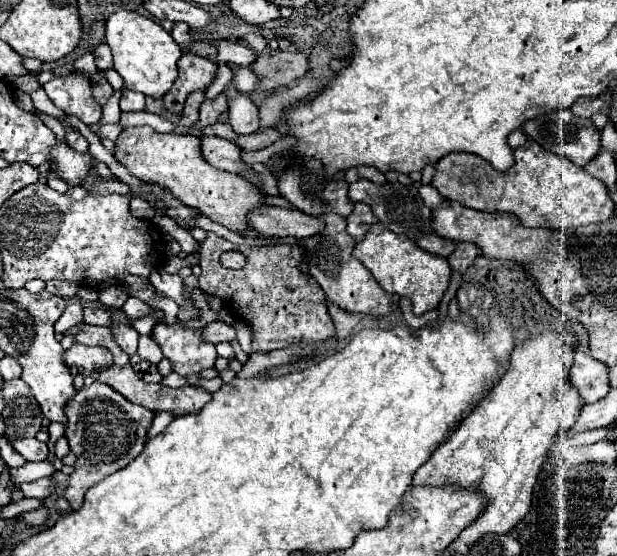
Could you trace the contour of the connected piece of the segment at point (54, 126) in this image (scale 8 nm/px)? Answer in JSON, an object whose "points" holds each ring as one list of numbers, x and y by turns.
{"points":[[37,110,35,111,35,114,45,123,45,125,47,125,47,127,49,127,53,131,53,133,55,133,56,139,58,141,61,141,65,144,67,143,66,131,59,120]]}

